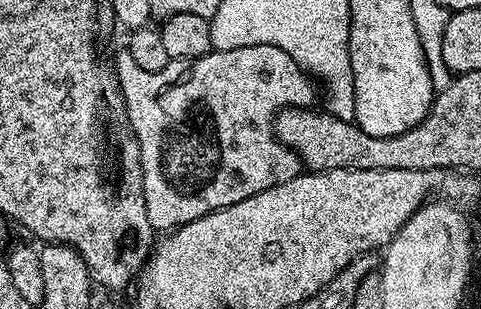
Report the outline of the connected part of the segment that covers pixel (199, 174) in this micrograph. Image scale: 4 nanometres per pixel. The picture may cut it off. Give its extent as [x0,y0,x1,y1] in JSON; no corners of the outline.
[113,45,317,233]

